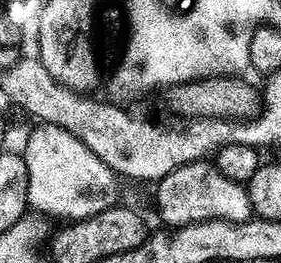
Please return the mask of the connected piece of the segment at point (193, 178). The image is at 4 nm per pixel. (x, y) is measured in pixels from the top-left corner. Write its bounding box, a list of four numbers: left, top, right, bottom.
[155,160,253,227]

